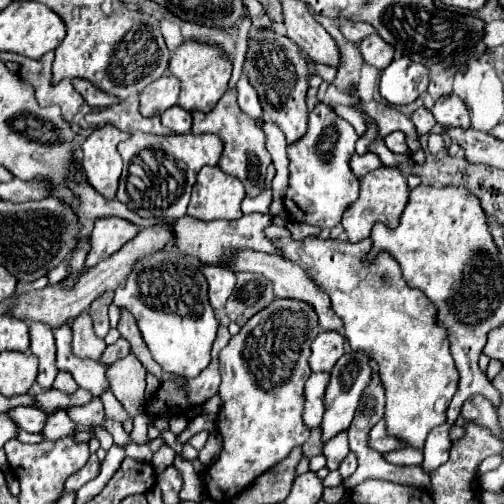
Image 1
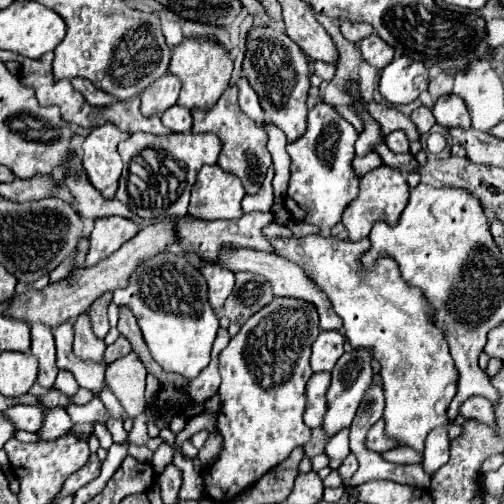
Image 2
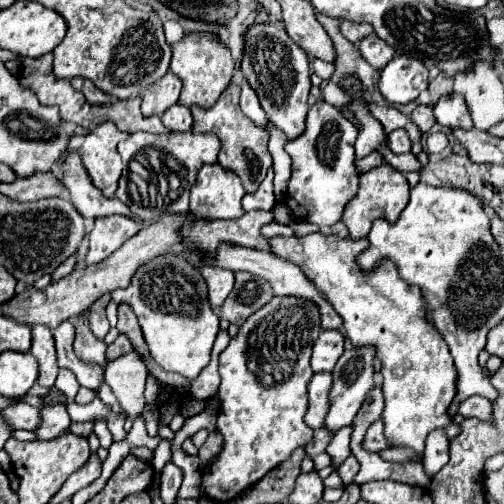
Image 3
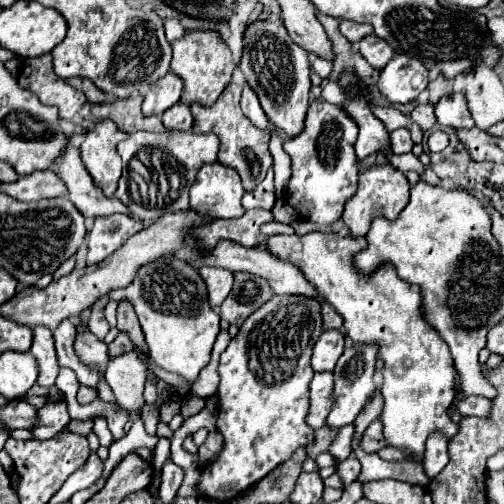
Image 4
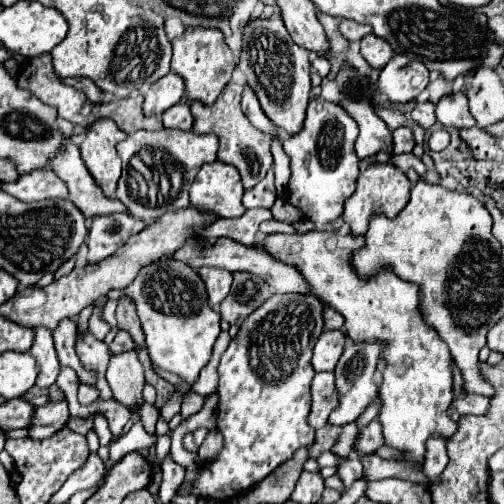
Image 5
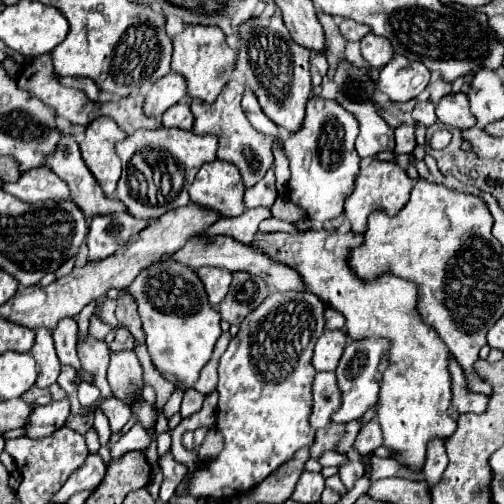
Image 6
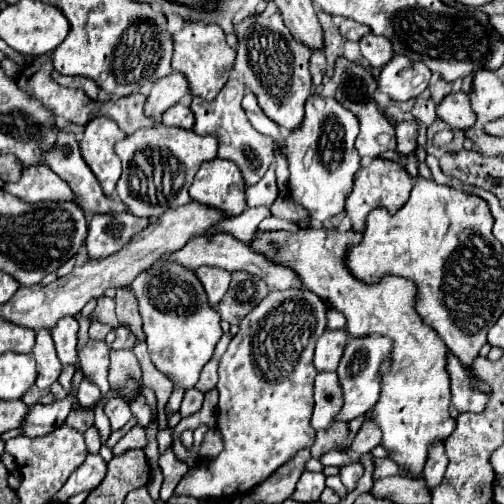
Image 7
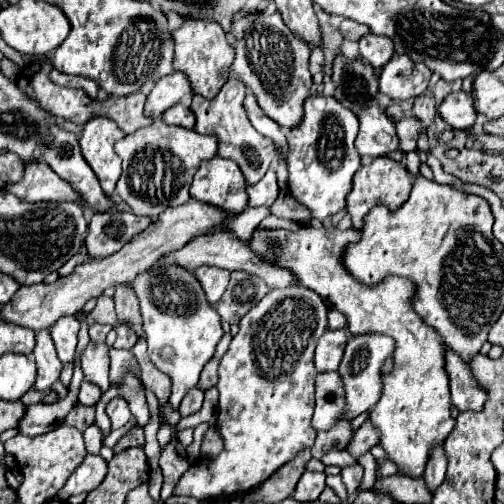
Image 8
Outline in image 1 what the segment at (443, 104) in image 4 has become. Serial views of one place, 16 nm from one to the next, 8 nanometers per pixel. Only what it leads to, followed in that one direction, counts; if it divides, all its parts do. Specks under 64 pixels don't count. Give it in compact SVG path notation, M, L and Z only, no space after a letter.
M456 94L436 100L436 104L432 106L432 114L434 114L437 124L444 128L446 126L458 126L458 128L470 126L470 114L468 114L464 102Z

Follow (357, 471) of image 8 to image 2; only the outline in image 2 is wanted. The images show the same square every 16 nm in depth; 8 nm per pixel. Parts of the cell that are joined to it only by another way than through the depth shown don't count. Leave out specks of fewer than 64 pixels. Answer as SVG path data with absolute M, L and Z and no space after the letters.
M350 452L350 454L346 456L346 460L340 464L338 472L340 472L342 480L348 480L348 478L350 478L350 476L356 472L356 468L358 468L358 464L356 464L356 456Z

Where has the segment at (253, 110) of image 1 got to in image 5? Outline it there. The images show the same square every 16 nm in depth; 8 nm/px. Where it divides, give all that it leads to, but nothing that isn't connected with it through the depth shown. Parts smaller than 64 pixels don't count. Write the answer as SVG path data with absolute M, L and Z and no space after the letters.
M244 86L244 92L242 92L242 112L248 116L248 120L262 132L268 132L268 134L276 134L278 128L266 118L266 114L262 112L260 104L258 104L258 98L256 94L250 90L250 86Z

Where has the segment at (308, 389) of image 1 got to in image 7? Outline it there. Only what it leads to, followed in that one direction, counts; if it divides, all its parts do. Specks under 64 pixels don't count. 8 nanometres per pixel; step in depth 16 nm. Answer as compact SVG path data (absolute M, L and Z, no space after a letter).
M320 372L314 380L312 428L322 430L334 424L334 414L342 408L342 390L336 372Z

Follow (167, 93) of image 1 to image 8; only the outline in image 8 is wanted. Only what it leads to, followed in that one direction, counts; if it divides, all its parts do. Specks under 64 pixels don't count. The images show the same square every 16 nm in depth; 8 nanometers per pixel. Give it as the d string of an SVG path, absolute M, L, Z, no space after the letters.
M174 72L174 74L168 74L164 78L160 78L152 92L148 94L148 100L146 100L146 106L144 106L144 112L146 116L150 118L160 118L170 106L178 104L184 96L188 96L188 80L184 80L184 76L180 76L180 72Z

